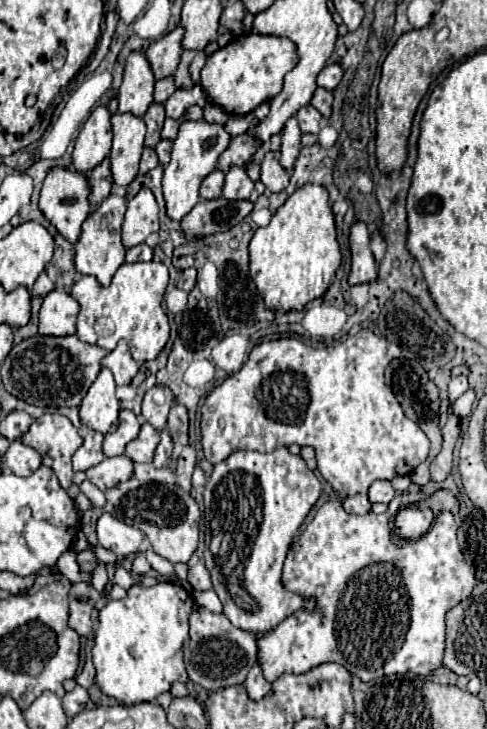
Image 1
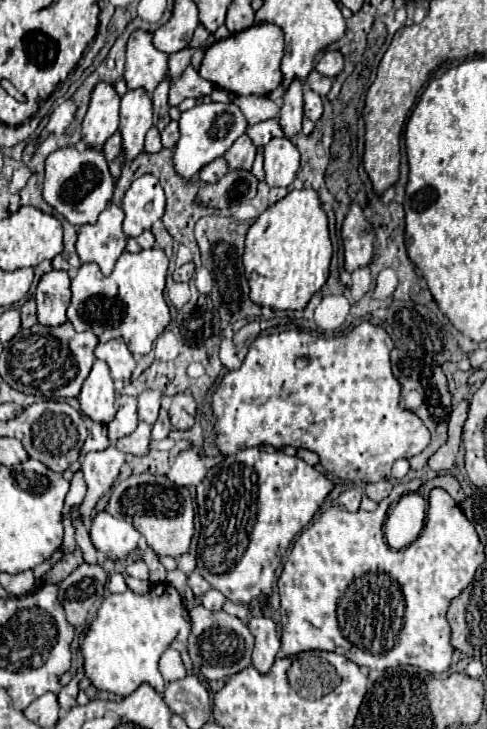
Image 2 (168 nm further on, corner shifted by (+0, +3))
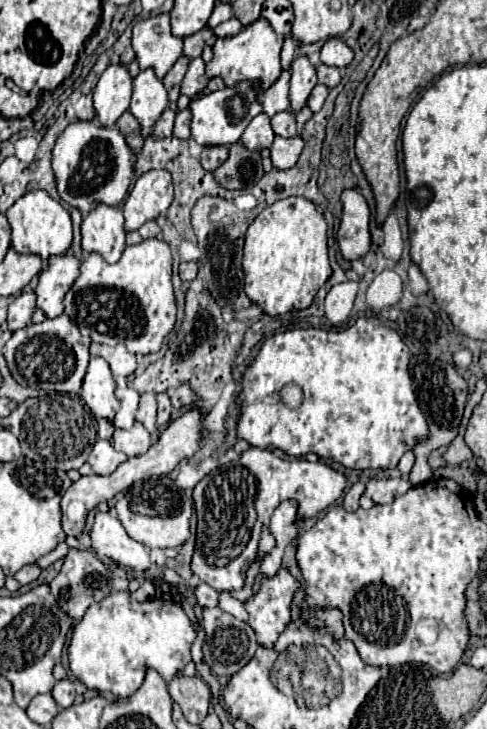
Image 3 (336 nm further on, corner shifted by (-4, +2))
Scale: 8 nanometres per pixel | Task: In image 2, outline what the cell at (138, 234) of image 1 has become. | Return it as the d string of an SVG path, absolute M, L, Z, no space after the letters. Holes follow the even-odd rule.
M154 174L136 178L122 200L122 210L126 214L124 234L138 236L144 230L150 230L152 224L162 218L164 202L164 190Z

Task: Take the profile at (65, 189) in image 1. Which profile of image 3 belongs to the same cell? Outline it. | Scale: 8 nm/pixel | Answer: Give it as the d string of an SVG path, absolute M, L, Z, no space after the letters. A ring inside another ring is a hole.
M94 121L72 123L58 137L52 151L52 169L56 175L58 195L70 205L76 207L82 217L96 209L98 203L104 205L120 205L128 193L128 185L132 179L132 163L130 149L126 149L124 137L118 129L102 129Z

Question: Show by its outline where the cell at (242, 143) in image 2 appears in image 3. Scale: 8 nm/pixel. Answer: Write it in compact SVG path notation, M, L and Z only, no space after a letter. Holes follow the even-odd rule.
M260 113L260 115L256 115L256 117L250 121L250 125L246 127L246 131L244 131L240 143L242 143L248 151L262 151L262 149L270 147L270 143L272 143L274 137L276 137L276 135L274 135L274 131L272 131L272 127L270 127L270 119L268 119L264 113Z

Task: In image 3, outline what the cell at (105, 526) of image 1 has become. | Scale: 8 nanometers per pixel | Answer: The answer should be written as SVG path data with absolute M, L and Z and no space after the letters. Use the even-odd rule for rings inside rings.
M96 513L94 527L90 531L92 547L102 563L118 563L144 573L150 567L148 551L142 543L134 541L122 523L110 513Z

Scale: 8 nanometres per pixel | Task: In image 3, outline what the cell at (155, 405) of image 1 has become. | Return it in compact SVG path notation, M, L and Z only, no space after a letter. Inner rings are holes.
M144 393L140 397L140 407L138 407L138 413L136 413L136 421L140 421L150 433L156 431L156 409L158 409L156 395L154 393Z

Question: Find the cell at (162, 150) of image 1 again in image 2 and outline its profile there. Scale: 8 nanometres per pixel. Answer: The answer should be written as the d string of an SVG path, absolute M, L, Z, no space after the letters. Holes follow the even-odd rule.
M172 120L172 122L162 130L162 144L164 144L166 148L174 148L176 142L178 142L178 136L180 136L180 132L178 132L178 122Z

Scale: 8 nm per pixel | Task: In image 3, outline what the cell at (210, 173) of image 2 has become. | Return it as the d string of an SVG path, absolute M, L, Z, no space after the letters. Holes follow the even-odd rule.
M218 147L218 149L202 149L202 167L206 171L216 171L224 161L228 159L228 147Z

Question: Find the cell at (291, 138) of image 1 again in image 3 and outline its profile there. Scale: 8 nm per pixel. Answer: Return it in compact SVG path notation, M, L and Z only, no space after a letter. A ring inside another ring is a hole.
M298 57L290 69L290 113L300 113L306 107L306 101L316 87L316 69L310 65L308 57Z

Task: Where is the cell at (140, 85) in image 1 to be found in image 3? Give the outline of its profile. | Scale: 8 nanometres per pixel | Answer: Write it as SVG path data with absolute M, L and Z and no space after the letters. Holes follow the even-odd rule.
M166 13L136 23L132 29L132 47L140 71L154 69L158 79L162 79L182 55L182 39L170 33L170 15Z

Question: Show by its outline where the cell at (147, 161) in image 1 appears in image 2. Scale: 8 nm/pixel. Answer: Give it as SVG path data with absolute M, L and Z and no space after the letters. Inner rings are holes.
M152 126L146 134L146 144L144 144L146 152L160 152L162 150L162 142L160 142L160 132L156 126Z

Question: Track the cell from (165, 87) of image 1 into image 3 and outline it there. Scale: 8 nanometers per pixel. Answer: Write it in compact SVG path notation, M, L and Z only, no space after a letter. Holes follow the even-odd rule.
M204 27L202 31L194 33L194 37L188 37L188 39L184 41L184 57L188 57L188 59L200 57L200 55L202 55L202 49L204 49L204 45L206 45L206 39L208 39L210 35L212 35L212 31Z

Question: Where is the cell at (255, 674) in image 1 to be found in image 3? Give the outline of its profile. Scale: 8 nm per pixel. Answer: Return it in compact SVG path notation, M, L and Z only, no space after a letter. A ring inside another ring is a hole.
M280 569L276 577L262 581L258 595L244 603L250 615L248 625L254 629L262 647L272 649L280 633L288 627L292 595L298 587L300 583L286 569Z

